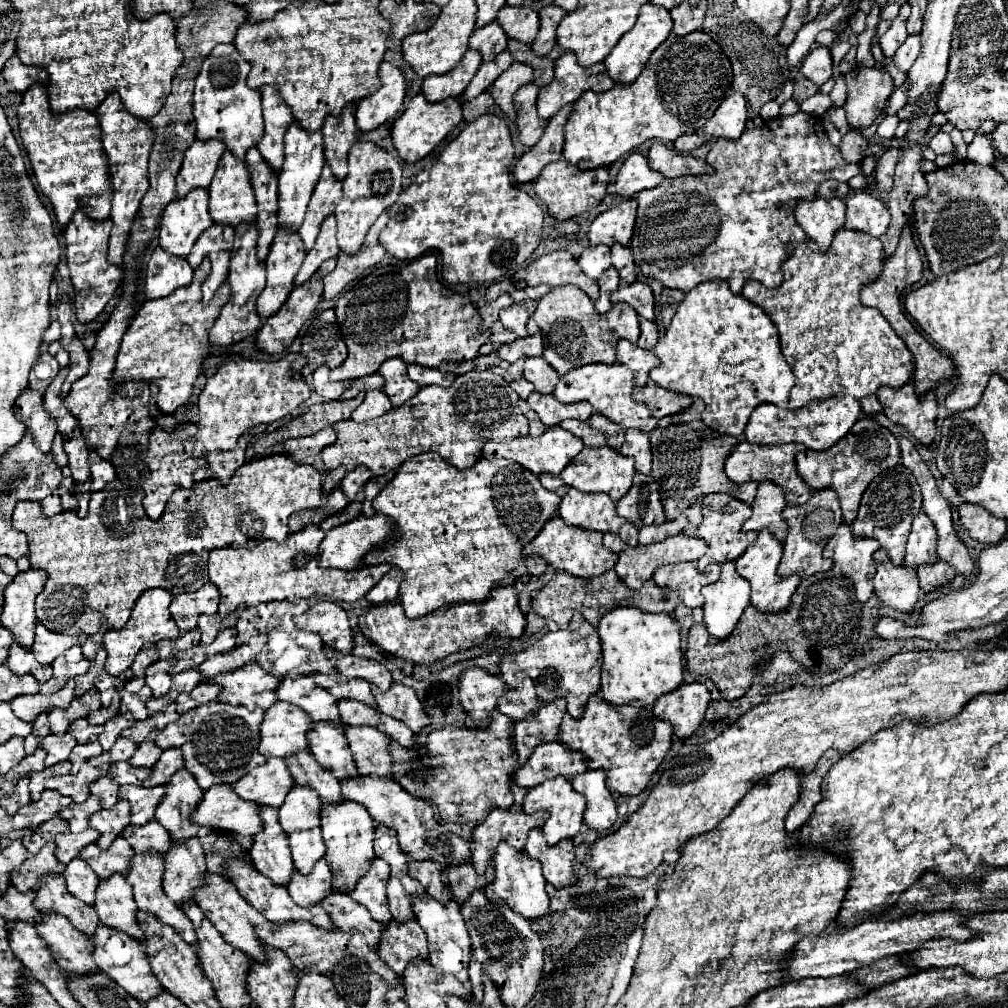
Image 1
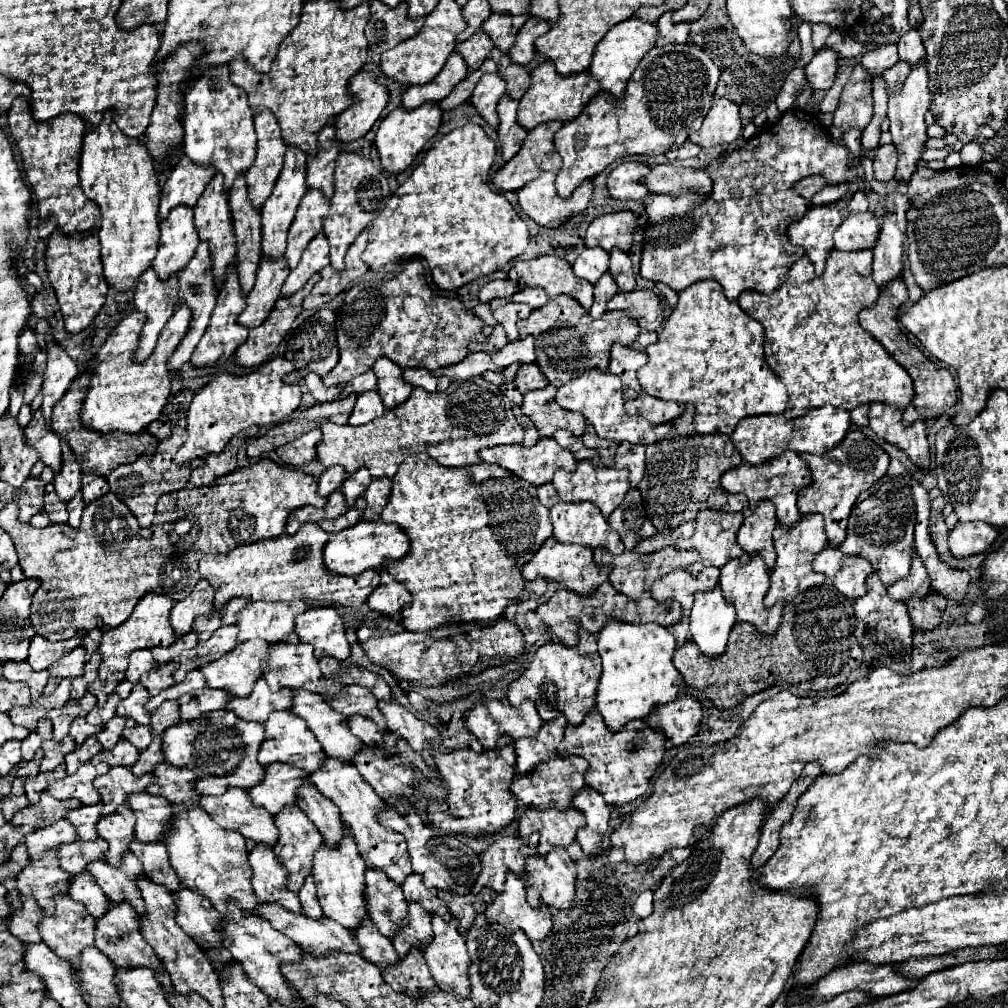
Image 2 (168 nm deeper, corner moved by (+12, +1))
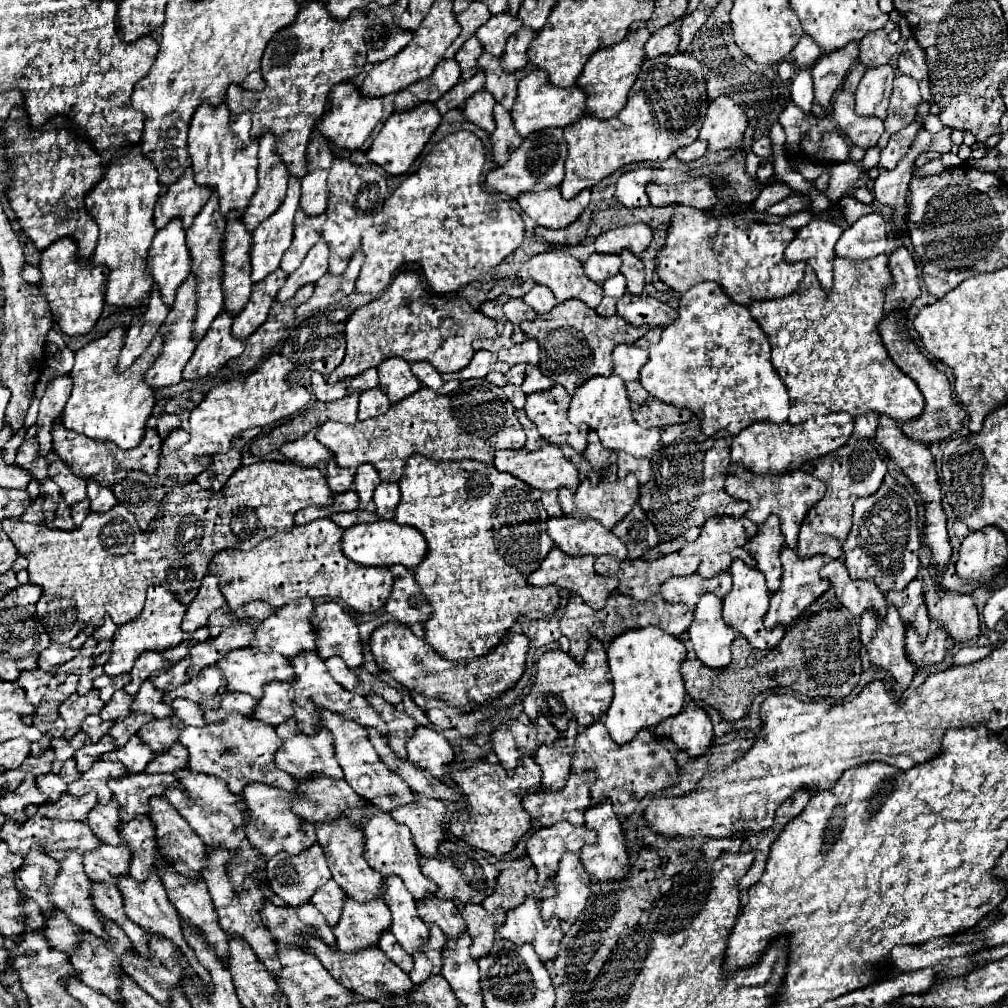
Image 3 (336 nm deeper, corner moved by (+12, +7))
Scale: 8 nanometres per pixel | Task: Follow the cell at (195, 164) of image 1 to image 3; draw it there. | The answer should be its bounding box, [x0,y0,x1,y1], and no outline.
[153,169,211,229]

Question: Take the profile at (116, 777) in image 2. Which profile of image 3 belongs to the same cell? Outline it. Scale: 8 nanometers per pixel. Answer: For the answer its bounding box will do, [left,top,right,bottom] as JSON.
[109,775,181,821]

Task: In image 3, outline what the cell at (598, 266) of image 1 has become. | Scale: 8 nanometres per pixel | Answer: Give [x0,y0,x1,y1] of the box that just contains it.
[585,255,621,283]

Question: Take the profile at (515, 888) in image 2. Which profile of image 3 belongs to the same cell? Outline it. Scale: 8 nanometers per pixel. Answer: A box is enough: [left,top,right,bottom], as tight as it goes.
[497,899,561,963]

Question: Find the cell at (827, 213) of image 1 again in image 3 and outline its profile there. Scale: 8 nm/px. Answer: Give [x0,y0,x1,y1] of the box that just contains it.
[785,219,843,291]

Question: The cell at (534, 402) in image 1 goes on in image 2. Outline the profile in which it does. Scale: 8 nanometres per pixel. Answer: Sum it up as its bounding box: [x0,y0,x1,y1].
[521,385,585,437]

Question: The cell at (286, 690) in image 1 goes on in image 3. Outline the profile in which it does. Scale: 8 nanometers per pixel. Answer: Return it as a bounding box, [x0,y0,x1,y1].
[319,711,417,811]

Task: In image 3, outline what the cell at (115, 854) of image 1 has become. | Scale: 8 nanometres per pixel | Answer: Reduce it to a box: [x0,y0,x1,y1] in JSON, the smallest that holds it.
[119,873,211,985]

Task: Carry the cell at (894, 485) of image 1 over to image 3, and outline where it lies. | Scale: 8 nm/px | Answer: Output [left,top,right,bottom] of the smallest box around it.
[843,483,919,591]

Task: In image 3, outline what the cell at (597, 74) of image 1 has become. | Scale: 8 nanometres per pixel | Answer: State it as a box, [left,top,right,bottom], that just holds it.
[511,69,585,139]

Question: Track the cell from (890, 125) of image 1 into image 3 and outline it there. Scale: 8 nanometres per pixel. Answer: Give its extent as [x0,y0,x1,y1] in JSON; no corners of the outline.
[855,63,895,119]

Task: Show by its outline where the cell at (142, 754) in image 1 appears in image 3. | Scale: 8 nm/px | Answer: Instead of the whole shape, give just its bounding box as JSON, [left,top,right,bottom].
[145,743,187,773]

